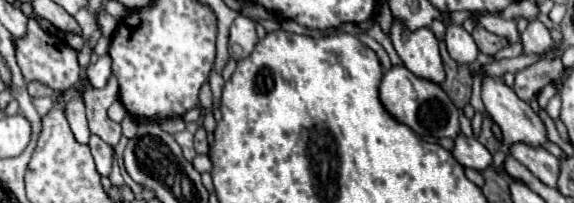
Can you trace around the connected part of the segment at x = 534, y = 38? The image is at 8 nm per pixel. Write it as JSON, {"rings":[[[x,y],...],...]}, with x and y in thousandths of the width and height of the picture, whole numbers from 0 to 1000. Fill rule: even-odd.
{"rings":[[[923,99],[920,108],[909,197],[913,197],[909,207],[913,266],[944,266],[965,217],[965,197],[958,177],[958,148],[941,99]]]}

